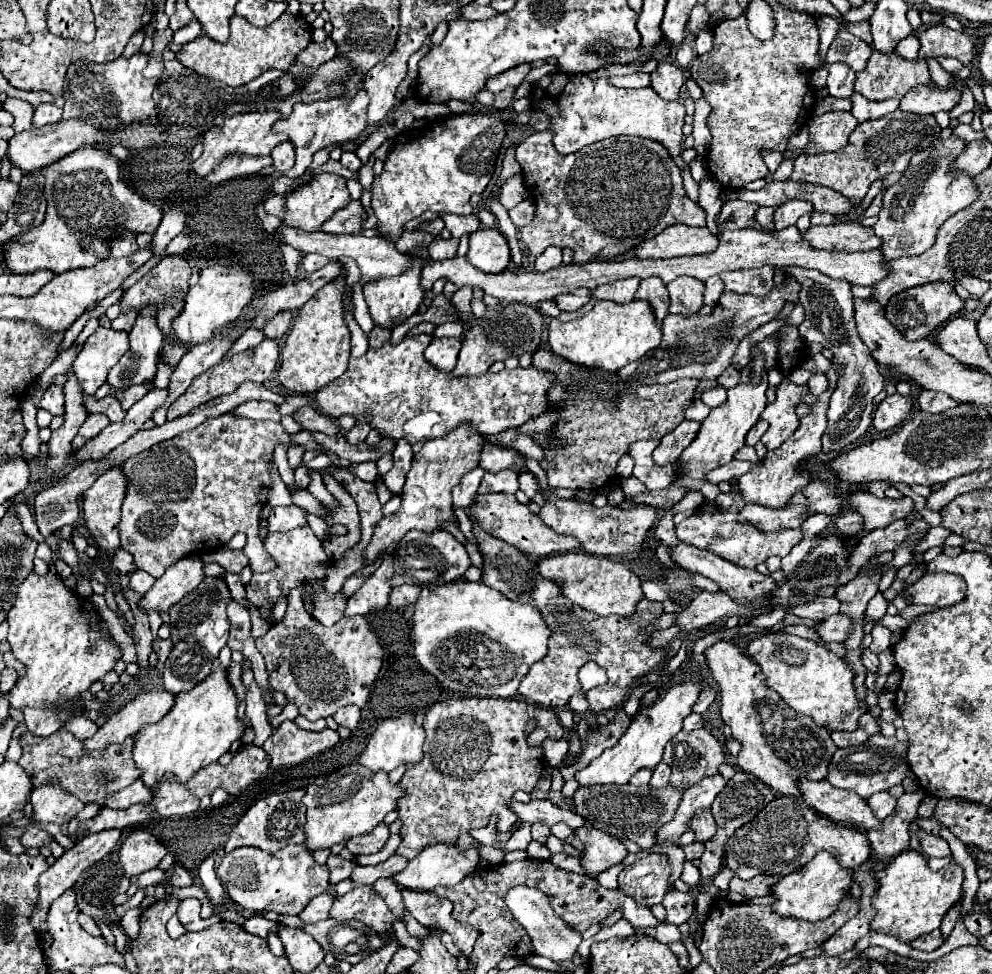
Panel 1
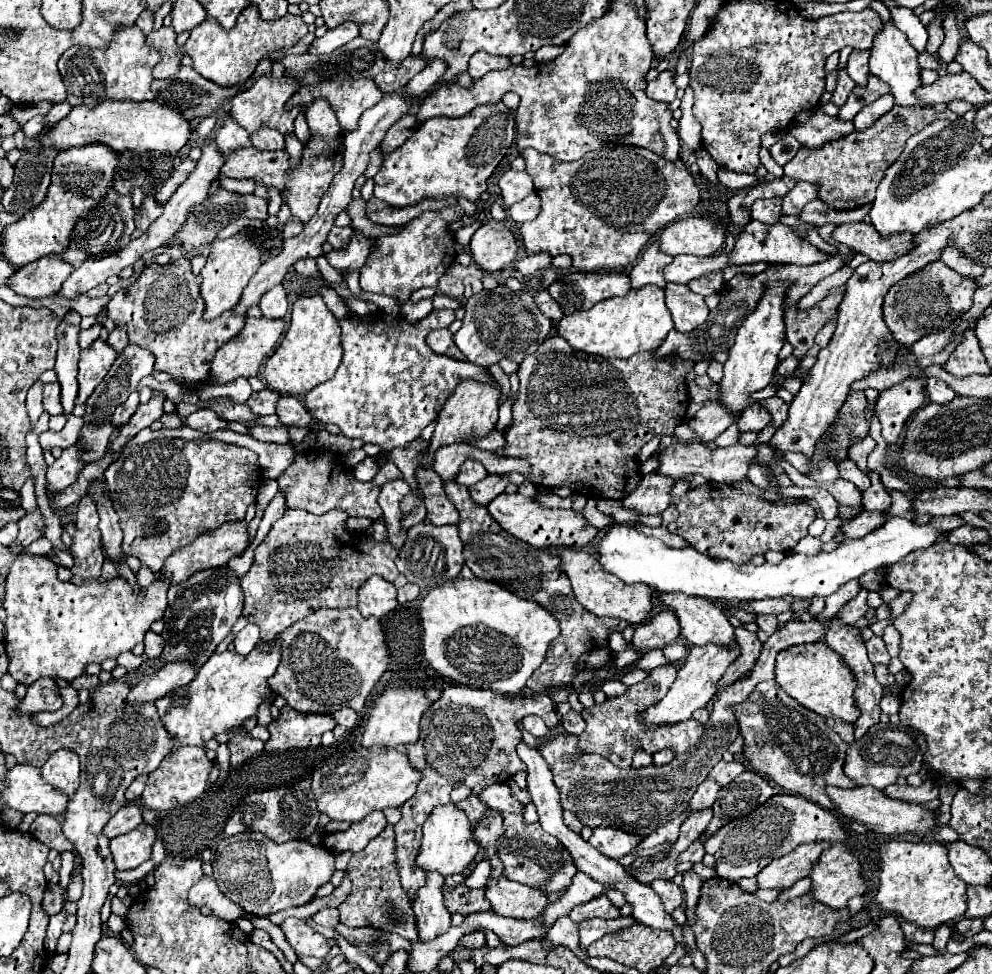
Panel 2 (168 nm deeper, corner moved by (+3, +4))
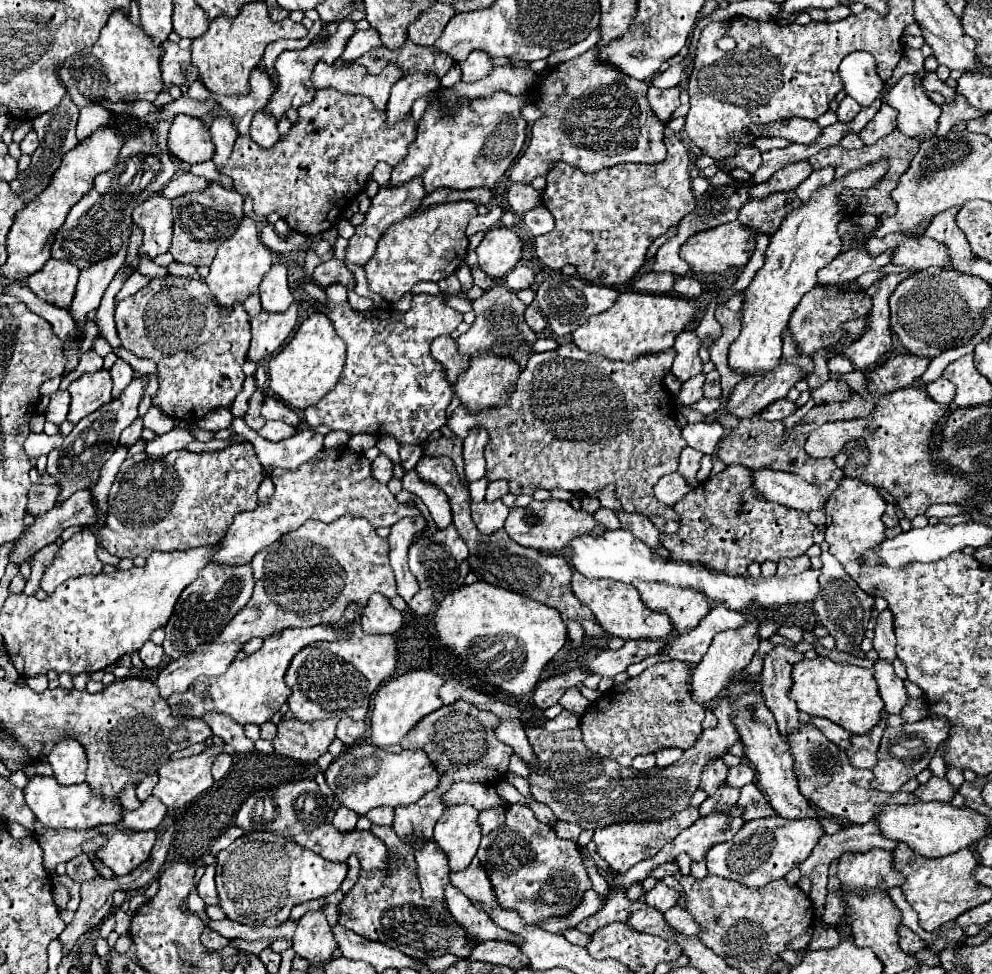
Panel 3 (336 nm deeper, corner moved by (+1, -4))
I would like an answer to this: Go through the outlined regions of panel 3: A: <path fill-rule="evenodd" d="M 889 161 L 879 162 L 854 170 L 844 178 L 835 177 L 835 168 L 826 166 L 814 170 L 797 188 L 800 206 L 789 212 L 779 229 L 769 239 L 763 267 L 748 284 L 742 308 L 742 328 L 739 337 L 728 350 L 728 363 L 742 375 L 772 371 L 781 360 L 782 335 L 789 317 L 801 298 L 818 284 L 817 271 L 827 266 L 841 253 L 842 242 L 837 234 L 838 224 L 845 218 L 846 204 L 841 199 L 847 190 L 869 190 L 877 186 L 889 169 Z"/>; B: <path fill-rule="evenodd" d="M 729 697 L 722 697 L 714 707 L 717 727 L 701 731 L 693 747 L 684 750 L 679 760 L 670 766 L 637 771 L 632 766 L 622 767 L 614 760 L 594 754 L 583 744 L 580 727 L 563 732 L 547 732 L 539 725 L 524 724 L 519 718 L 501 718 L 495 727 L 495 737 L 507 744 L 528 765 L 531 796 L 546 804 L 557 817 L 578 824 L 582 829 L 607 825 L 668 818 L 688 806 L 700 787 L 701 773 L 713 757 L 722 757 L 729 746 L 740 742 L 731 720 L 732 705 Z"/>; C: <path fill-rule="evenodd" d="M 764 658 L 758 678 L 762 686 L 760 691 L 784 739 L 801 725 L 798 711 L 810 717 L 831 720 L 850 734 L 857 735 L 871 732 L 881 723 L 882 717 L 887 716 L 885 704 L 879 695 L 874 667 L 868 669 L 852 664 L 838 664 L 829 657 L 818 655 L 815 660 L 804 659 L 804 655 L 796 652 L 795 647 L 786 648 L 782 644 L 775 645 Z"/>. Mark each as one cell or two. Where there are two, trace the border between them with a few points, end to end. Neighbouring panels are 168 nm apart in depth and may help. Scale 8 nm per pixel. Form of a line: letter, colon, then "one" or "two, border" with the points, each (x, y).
A: two, border (835, 178), (819, 188), (807, 201), (800, 203)
B: two, border (526, 724), (524, 731), (530, 748), (536, 757), (536, 763), (528, 765)
C: two, border (803, 659), (801, 658), (792, 668), (789, 689), (789, 696), (798, 710)

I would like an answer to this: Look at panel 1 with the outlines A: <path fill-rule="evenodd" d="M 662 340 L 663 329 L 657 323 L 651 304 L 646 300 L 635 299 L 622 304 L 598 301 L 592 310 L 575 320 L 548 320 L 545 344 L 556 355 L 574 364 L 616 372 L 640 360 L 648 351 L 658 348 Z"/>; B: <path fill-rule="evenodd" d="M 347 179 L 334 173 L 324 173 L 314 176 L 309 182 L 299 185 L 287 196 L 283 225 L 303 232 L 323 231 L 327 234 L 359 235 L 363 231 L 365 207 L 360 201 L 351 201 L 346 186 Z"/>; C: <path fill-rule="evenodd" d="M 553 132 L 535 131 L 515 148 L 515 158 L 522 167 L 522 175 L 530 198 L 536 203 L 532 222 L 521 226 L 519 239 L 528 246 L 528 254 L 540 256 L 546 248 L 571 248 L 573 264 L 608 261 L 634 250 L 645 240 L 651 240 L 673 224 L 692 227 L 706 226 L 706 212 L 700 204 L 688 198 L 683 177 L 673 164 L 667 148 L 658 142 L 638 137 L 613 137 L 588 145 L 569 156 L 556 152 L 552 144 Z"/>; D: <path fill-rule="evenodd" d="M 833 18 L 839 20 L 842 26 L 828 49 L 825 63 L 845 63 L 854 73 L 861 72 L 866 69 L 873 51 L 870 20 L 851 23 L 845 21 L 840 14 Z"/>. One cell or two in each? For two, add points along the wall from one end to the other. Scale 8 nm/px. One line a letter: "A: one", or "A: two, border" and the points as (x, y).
A: one
B: two, border (351, 201), (338, 209), (320, 227), (321, 230)
C: one
D: two, border (845, 21), (842, 25), (849, 32), (870, 44)

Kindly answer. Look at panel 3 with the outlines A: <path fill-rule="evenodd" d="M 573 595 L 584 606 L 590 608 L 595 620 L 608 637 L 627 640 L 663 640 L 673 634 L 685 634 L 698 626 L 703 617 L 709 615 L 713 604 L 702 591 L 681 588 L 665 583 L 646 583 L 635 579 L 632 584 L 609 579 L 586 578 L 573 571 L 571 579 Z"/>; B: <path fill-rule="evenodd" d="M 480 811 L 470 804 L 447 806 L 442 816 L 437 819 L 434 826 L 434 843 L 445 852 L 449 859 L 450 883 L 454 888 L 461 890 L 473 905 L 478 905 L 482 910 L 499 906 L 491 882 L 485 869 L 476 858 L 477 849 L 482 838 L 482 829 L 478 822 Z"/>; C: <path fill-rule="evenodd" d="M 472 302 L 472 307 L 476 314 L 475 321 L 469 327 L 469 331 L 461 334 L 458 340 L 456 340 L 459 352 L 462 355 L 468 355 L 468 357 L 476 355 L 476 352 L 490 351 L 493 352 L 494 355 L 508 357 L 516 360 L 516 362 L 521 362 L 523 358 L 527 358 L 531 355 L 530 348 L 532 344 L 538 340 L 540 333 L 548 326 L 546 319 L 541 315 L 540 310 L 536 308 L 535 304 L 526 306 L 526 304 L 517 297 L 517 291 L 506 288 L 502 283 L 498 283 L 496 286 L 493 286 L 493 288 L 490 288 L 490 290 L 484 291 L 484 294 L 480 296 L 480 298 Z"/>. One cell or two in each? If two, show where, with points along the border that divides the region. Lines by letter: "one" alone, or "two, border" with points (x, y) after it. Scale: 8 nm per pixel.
A: two, border (631, 585), (637, 590), (640, 599), (650, 609), (661, 610), (668, 616), (675, 633)
B: two, border (475, 856), (463, 869), (450, 871)
C: two, border (527, 306), (523, 312), (524, 321), (538, 335)

